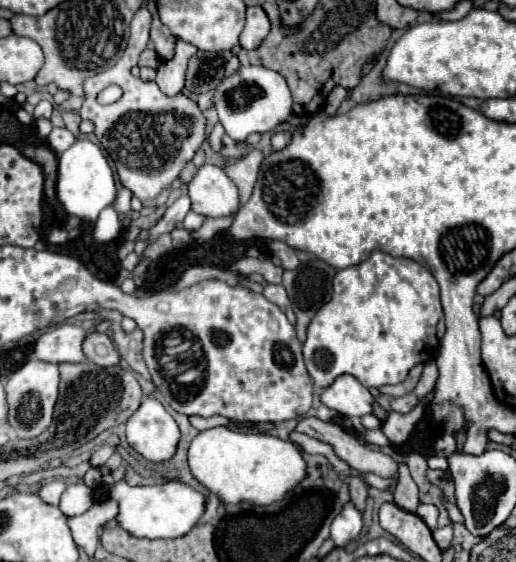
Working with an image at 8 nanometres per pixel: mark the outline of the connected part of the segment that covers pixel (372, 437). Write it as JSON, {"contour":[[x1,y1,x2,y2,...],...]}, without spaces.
{"contour":[[375,429,375,431,367,431,365,433,365,441,369,441,371,445,377,445,377,447,385,447,385,445,391,445,389,439,383,435,381,429]]}

